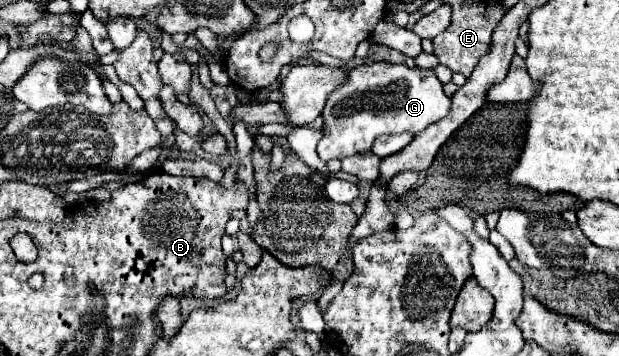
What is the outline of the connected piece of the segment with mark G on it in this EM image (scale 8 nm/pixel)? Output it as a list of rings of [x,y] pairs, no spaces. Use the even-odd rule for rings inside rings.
[[[371,62],[349,70],[347,82],[331,92],[323,108],[325,136],[317,144],[317,154],[323,162],[333,158],[371,152],[371,144],[381,134],[411,132],[419,134],[429,124],[441,120],[451,110],[451,100],[443,92],[443,84],[435,72],[409,68],[405,64]]]

